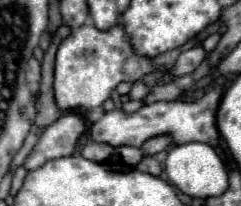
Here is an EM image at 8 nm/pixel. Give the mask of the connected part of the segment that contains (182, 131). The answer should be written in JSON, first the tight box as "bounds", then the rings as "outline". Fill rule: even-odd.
{"bounds":[90,88,222,148],"outline":[[[220,88],[208,90],[200,100],[196,102],[154,102],[148,106],[142,106],[134,114],[126,114],[122,110],[106,112],[98,122],[90,126],[90,138],[100,144],[110,144],[114,148],[118,146],[142,146],[152,136],[170,134],[174,144],[188,144],[188,142],[204,142],[210,146],[218,146],[218,128],[216,128],[216,108],[222,98]]]}

